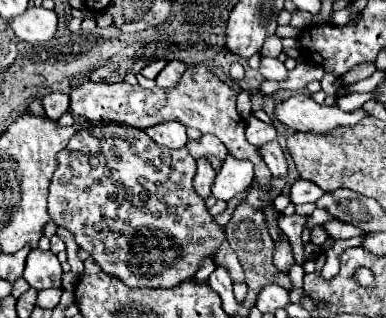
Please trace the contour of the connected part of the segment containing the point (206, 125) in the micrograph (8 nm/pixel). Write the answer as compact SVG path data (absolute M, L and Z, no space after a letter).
M189 66L185 74L181 76L181 80L177 82L177 86L169 90L163 90L157 86L153 90L145 90L141 86L129 86L127 82L121 82L121 84L85 82L77 86L69 94L69 98L71 98L69 110L85 120L107 120L107 122L129 124L135 128L147 128L147 126L167 122L167 120L175 120L175 122L181 122L183 126L193 126L201 132L215 134L225 144L231 156L243 158L255 164L255 184L259 184L263 190L261 200L263 200L263 212L267 218L269 234L277 242L277 238L281 236L281 230L277 224L277 210L269 202L271 200L271 172L263 164L257 148L251 146L245 138L245 122L235 108L237 94L231 90L231 86L221 82L211 70L207 70L205 66Z

